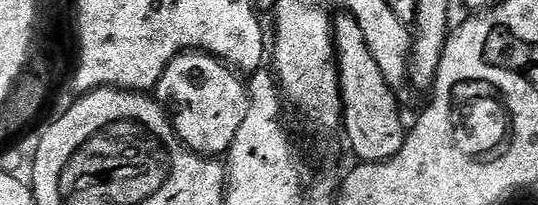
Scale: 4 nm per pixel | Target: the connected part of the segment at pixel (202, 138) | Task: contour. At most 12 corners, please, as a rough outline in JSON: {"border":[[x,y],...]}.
{"border":[[202,50],[177,54],[155,97],[195,154],[224,156],[248,87]]}

